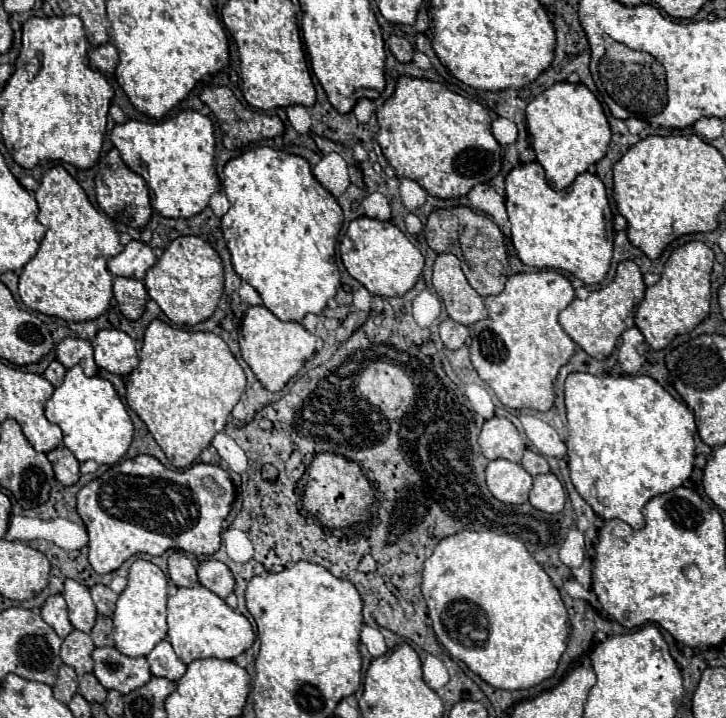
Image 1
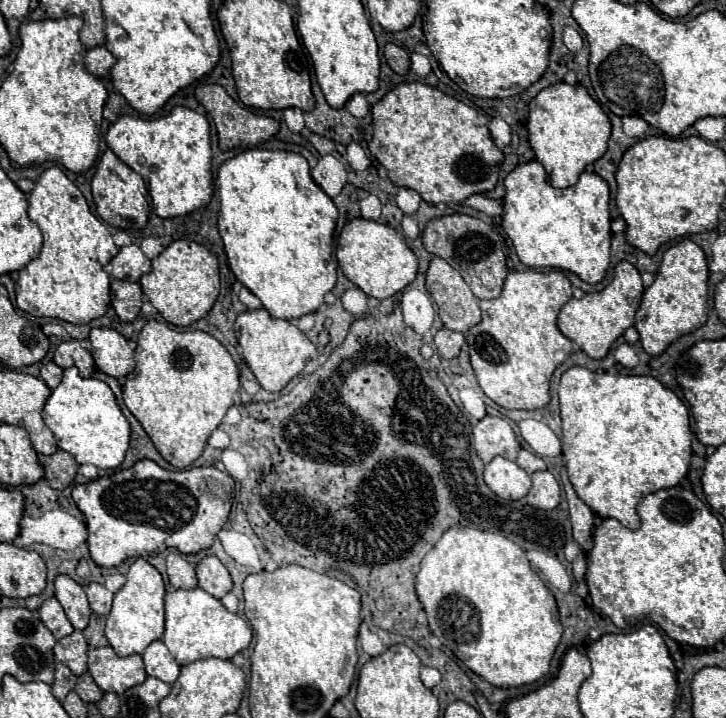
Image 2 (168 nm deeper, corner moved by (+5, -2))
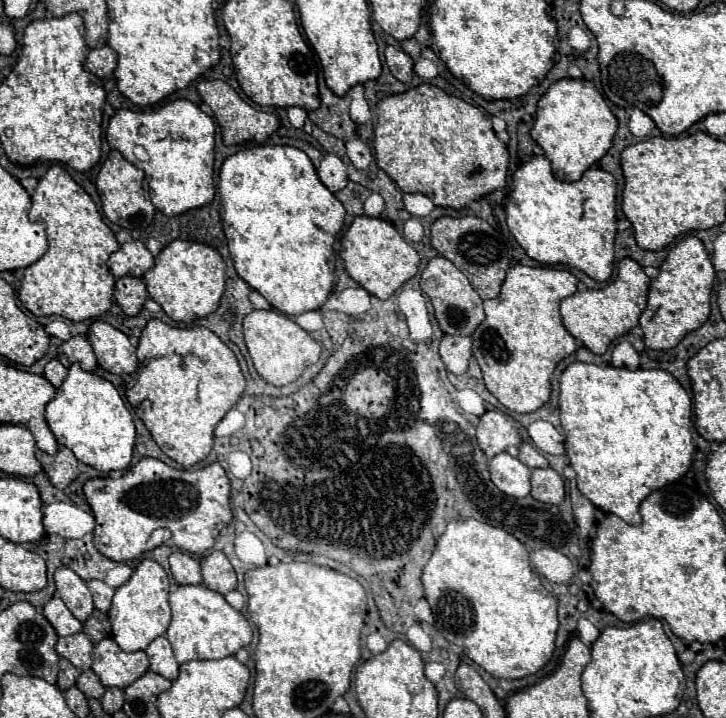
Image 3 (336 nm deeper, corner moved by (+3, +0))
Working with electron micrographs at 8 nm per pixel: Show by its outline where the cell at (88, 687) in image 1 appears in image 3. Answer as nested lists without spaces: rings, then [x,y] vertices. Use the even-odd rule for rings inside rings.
[[[85,670],[81,672],[79,680],[77,680],[77,688],[87,696],[87,698],[101,698],[105,692],[105,686],[101,684],[101,680],[95,676],[93,670]]]

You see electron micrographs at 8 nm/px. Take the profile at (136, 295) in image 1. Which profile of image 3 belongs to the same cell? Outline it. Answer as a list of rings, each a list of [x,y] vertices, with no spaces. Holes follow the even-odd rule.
[[[135,276],[117,278],[117,282],[115,282],[115,300],[127,316],[139,314],[139,310],[143,308],[145,300],[147,300],[147,290],[145,290],[143,280],[135,278]]]

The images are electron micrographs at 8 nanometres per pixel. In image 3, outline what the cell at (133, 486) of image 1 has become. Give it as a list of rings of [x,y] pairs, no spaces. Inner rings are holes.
[[[141,458],[117,478],[87,480],[83,492],[95,516],[93,544],[115,562],[135,560],[161,544],[203,554],[231,522],[231,486],[217,462],[197,470],[177,470],[157,458]]]

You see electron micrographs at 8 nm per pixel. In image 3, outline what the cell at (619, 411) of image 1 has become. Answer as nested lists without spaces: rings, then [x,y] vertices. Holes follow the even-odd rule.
[[[573,362],[561,376],[559,410],[560,431],[571,468],[577,472],[577,488],[597,508],[619,516],[627,524],[637,526],[641,522],[641,500],[647,494],[677,482],[685,476],[693,462],[695,446],[691,438],[691,398],[665,370],[627,370]]]

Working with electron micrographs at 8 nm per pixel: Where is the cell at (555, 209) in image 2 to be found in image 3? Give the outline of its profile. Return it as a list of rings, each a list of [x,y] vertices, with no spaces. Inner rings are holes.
[[[533,156],[513,174],[513,190],[505,206],[507,226],[529,258],[541,264],[573,266],[603,282],[613,272],[615,196],[615,178],[601,168],[589,168],[577,182],[559,182],[551,174],[549,160]]]

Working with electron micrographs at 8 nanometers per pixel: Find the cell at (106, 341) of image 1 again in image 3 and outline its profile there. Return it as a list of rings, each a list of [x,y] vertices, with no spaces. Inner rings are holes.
[[[95,320],[87,332],[98,364],[113,374],[131,374],[137,368],[135,346],[121,330],[113,328],[107,322]]]

